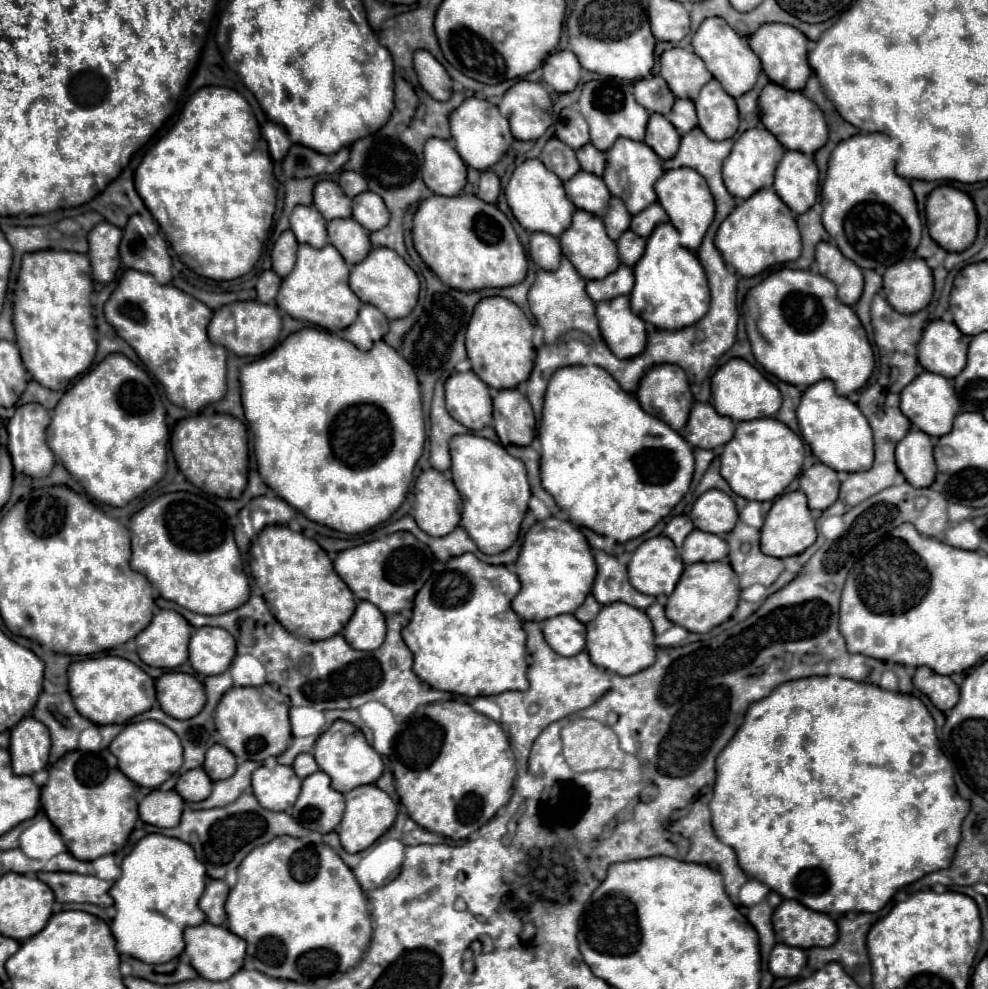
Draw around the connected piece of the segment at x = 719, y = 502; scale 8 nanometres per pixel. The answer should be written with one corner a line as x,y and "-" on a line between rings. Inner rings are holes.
710,489
696,499
690,511
690,519
696,529
722,535
734,529
738,521
738,511
730,495
720,489

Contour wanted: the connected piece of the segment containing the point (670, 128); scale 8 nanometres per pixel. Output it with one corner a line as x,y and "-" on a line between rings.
652,113
648,121
644,143
652,147
662,159
670,159
678,151
680,133
674,129
674,125
670,125
670,121
664,115

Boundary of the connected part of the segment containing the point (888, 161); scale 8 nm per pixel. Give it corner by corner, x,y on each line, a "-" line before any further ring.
858,133
850,139
840,141
828,161
828,173
820,193
820,205
824,209
822,223
832,241
836,241
838,249
862,269
884,269
902,259
912,259
920,243
922,221
914,193
910,189
910,183
898,177
894,171
898,149
900,145
894,137
888,137
884,133

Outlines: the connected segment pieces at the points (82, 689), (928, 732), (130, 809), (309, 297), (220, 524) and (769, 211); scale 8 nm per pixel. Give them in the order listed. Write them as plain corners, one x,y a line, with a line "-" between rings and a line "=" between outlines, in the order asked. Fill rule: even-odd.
92,657
74,661
68,669
70,677
70,695
78,713
90,719
96,725
110,725
110,723
128,723
132,717
144,713
156,703
154,679
144,673
138,665
122,657
-
148,677
150,677
150,699
148,699
=
836,675
796,679
778,685
774,693
764,697
762,701
752,703
746,711
744,723
730,739
726,749
718,755
714,797
710,807
712,827
718,839
736,851
740,867
750,877
780,893
784,899
796,899
802,905
828,915
842,915
848,911
874,913
880,911
892,899
894,891
950,865
954,849
960,841
960,825
970,809
970,801
958,795
954,773
951,759
938,743
934,719
920,699
912,695
884,691
872,683
858,683
=
104,749
100,753
70,751
62,759
58,759
54,765
50,765
48,773
50,773
50,779
42,787
42,799
40,799
42,809
46,811
46,815
54,823
54,827
62,833
68,851
82,861
94,861
102,855
118,853
120,849
124,849
124,845
134,829
134,823
138,819
138,803
132,797
134,783
118,769
116,757
108,749
=
300,245
296,267
290,277
282,281
276,305
284,309
290,317
308,321
326,331
346,329
356,319
360,309
360,299
348,287
348,271
350,269
342,261
342,255
332,245
326,245
322,249
=
166,493
138,511
130,521
132,533
132,559
130,567
142,575
160,591
160,595
168,601
174,601
194,613
202,615
218,615
228,613
230,609
238,609
248,601
248,577
242,567
240,551
234,543
234,533
228,523
226,513
214,505
212,501
194,495
194,493
=
760,189
754,193
754,197
738,203
720,225
714,243
724,261
742,277
754,277
774,265
796,261
802,251
796,219
788,205
774,193
774,189

